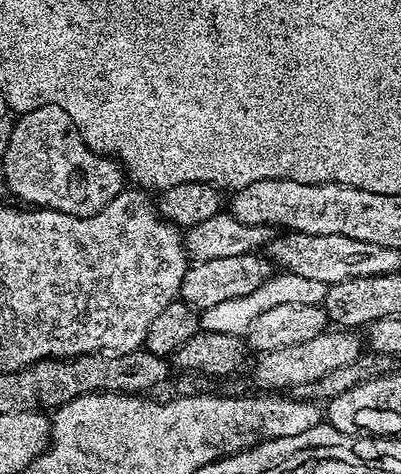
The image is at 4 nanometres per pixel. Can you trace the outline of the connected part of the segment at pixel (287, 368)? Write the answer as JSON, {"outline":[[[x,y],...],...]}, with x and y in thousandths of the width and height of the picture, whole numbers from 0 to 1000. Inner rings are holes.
{"outline":[[[815,692],[781,717],[758,717],[758,726],[718,726],[708,734],[666,738],[641,749],[643,766],[633,772],[633,806],[663,819],[698,819],[703,827],[726,816],[766,814],[798,793],[818,793],[838,776],[858,776],[858,768],[878,768],[908,743],[908,713],[880,694]]]}

